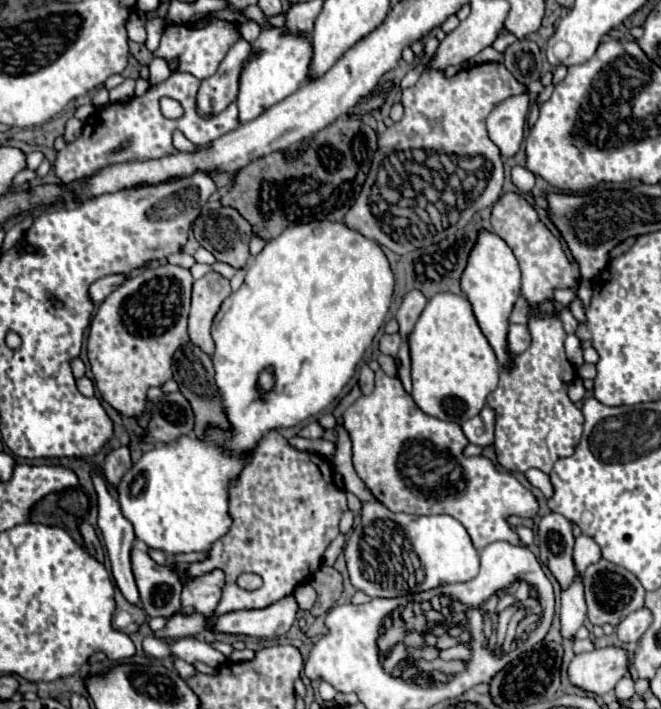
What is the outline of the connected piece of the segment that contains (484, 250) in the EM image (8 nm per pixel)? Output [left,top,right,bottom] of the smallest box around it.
[461,229,521,367]

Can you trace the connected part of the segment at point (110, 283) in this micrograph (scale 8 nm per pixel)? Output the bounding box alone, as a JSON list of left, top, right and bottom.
[89,273,127,305]

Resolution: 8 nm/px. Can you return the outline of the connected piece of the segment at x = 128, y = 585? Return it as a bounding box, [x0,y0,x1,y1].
[93,475,141,607]

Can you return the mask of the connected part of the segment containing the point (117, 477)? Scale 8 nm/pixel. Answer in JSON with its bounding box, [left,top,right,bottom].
[105,447,133,489]

